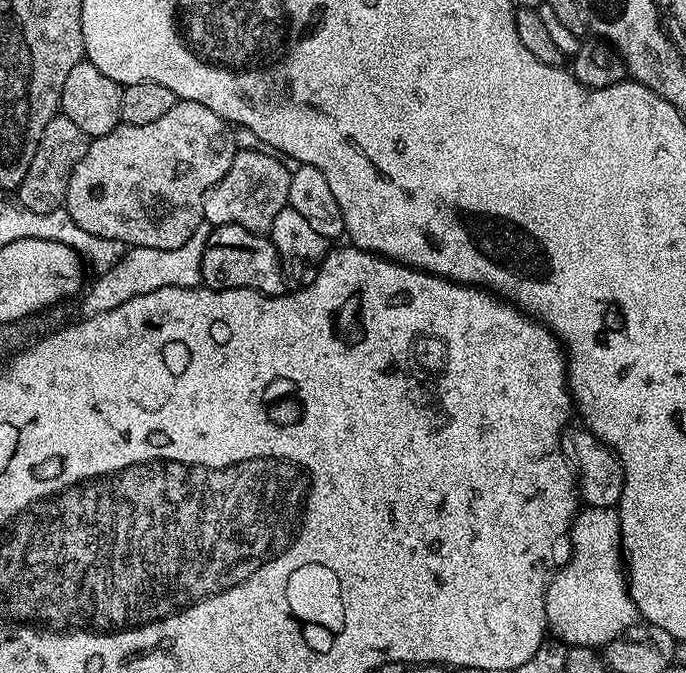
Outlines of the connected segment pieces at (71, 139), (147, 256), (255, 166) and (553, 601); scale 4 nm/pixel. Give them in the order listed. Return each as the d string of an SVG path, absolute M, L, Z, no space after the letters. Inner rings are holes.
M63 114L50 118L50 122L46 122L46 130L42 130L42 138L38 138L34 162L30 162L30 170L26 170L26 178L22 178L20 183L19 204L26 206L26 210L34 210L34 214L50 214L65 207L74 166L82 162L82 154L86 154L89 143L90 138L85 132L78 130L78 125L70 122L70 118Z
M201 226L182 246L174 250L158 250L157 248L129 247L118 263L110 270L99 273L92 285L87 285L83 293L84 301L80 308L85 317L94 314L106 314L114 310L114 306L122 306L122 302L130 302L130 298L138 298L138 294L150 294L150 290L162 290L166 286L194 288L201 283L202 250L208 240L209 229Z
M268 150L237 151L234 162L230 162L230 170L226 170L224 177L204 196L204 220L212 226L237 224L251 232L271 233L274 218L288 207L292 172L287 166L279 155Z
M585 507L577 511L570 535L572 552L568 561L557 567L552 579L548 581L548 589L544 591L548 632L556 635L553 637L565 646L590 647L596 650L618 639L625 630L641 619L640 612L628 593L626 568L622 563L620 513L616 508Z

